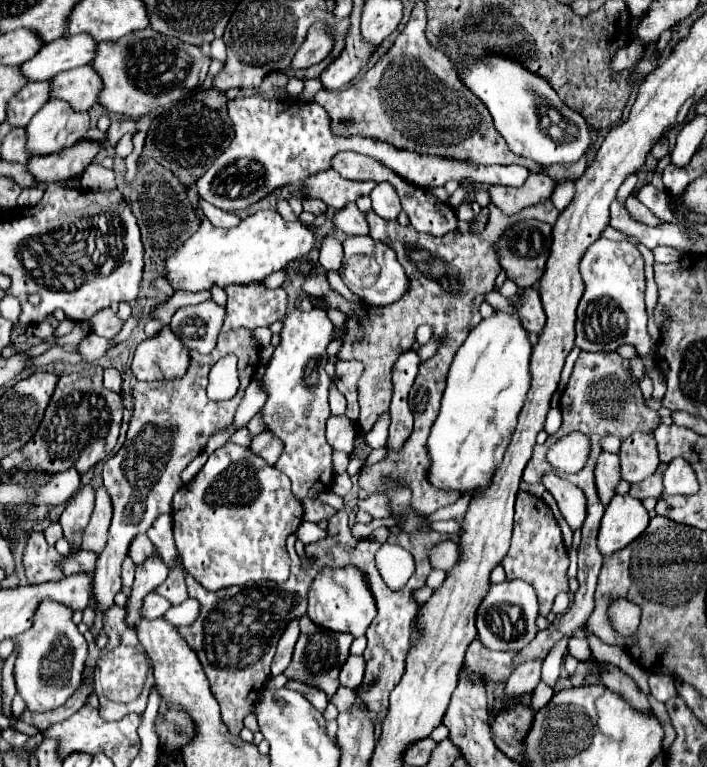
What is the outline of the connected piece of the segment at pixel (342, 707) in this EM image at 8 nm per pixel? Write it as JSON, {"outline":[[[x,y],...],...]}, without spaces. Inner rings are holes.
{"outline":[[[341,686],[341,688],[337,690],[337,694],[331,698],[331,702],[337,706],[339,712],[345,712],[347,708],[351,708],[351,706],[355,704],[355,692]]]}

